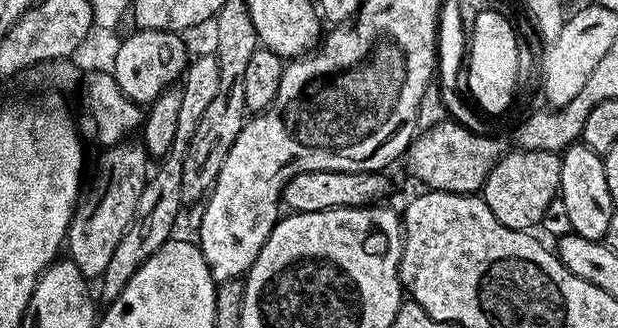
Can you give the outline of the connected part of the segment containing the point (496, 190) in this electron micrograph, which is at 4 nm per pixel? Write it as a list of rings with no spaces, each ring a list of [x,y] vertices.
[[[523,150],[503,153],[483,184],[480,197],[492,208],[492,216],[513,230],[533,231],[541,223],[544,208],[559,197],[561,157],[552,150]]]

